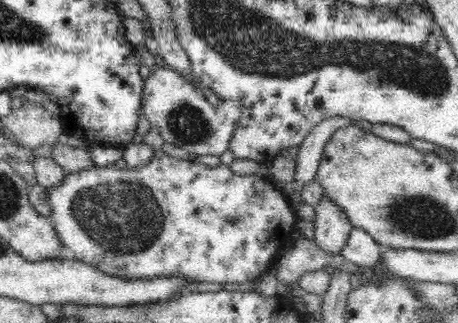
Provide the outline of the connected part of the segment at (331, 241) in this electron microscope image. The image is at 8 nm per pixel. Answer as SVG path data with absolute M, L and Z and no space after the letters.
M323 197L316 206L316 219L313 223L315 230L312 240L317 242L317 247L331 255L341 253L352 231L345 211Z

